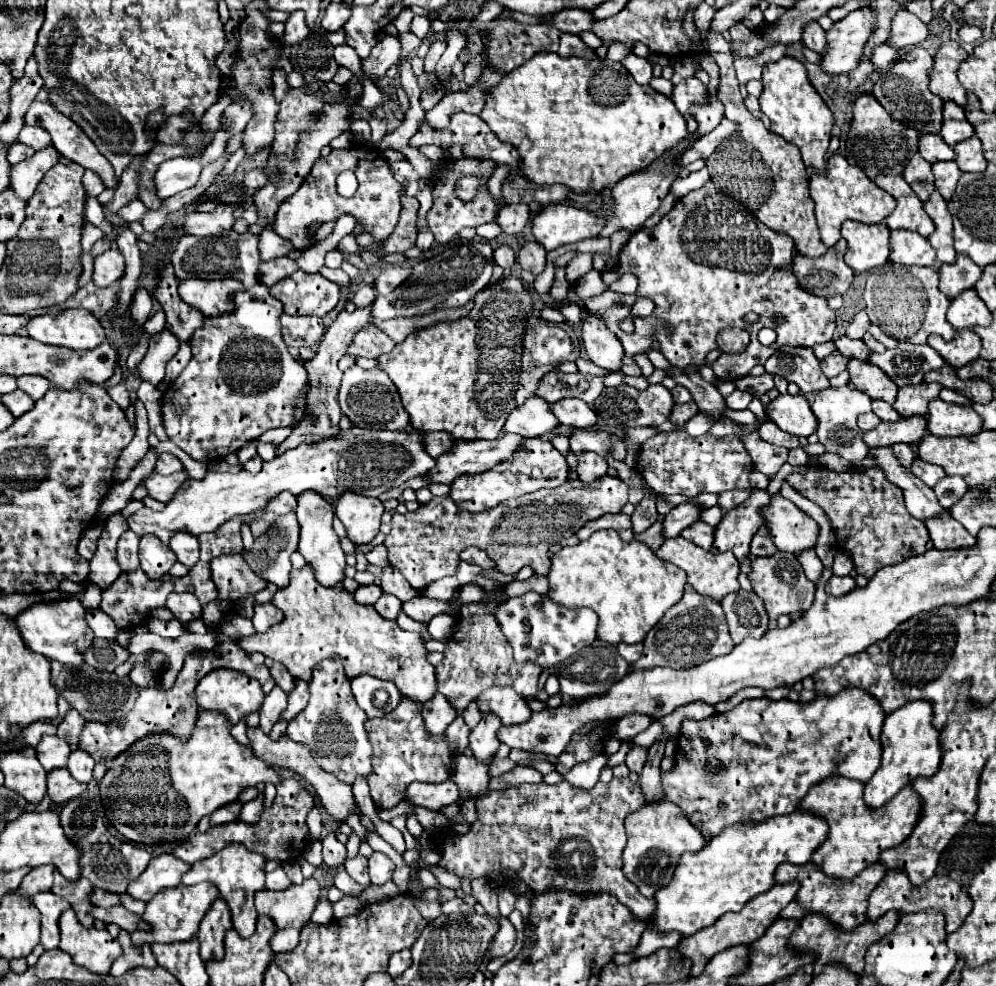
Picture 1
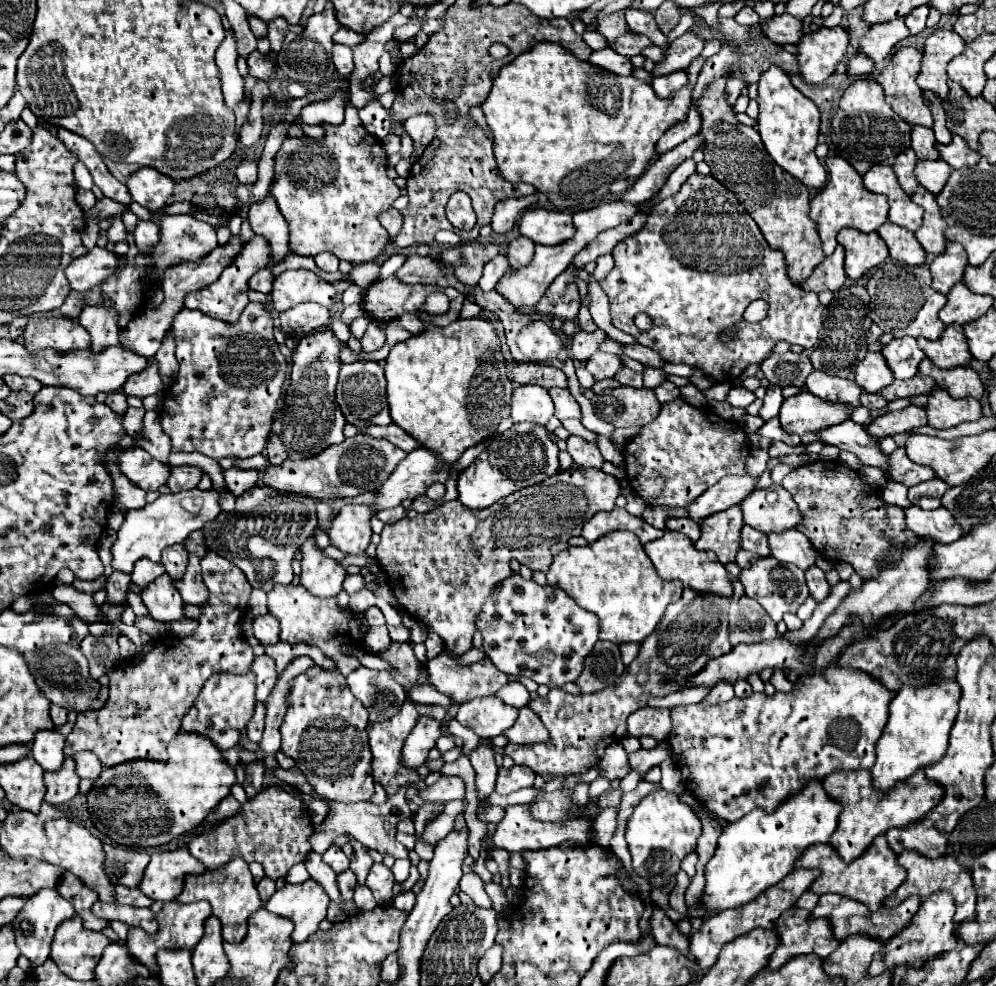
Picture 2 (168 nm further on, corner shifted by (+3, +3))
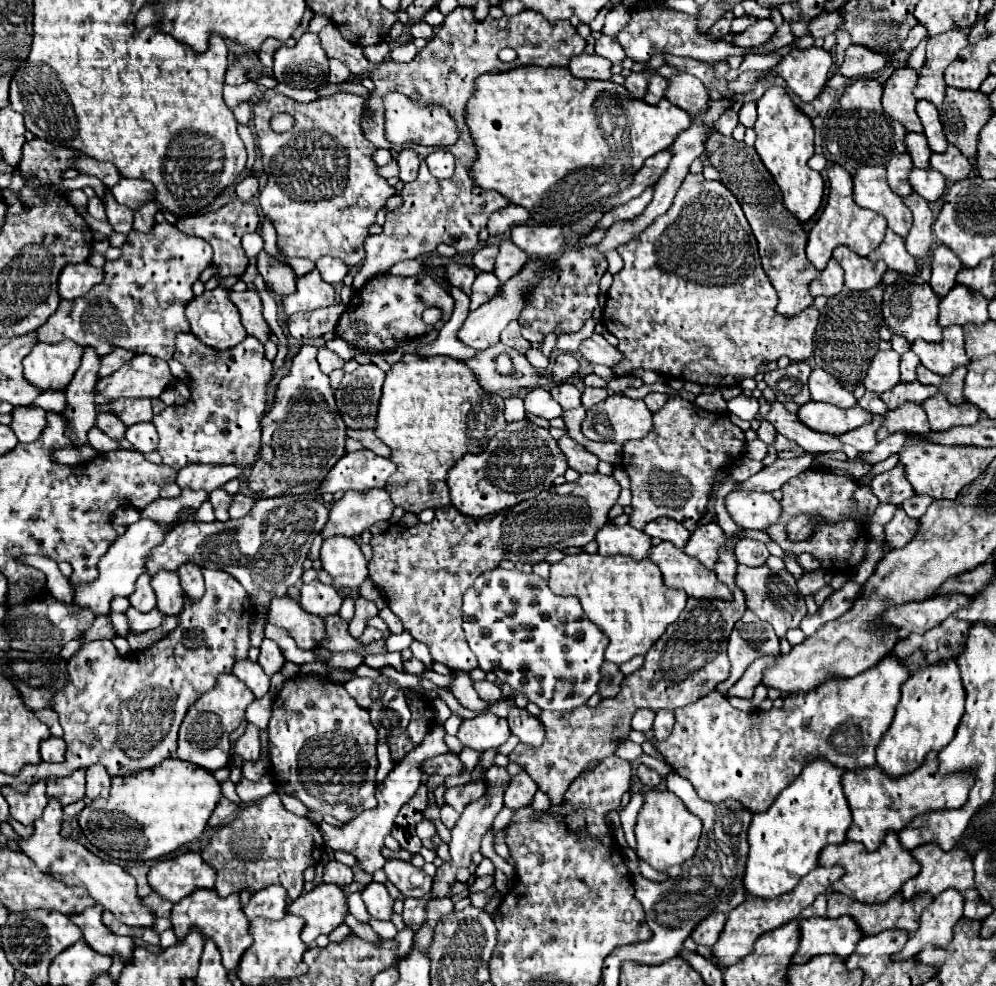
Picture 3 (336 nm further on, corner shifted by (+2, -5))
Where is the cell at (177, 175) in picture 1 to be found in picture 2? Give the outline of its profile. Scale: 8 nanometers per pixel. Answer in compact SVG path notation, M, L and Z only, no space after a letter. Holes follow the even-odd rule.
M140 168L126 182L126 186L128 186L134 202L156 212L156 210L164 208L164 202L172 194L176 182L152 168Z

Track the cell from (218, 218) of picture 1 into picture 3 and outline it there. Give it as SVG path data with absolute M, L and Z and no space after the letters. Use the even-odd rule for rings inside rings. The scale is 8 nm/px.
M169 222L155 224L153 232L149 234L131 230L127 242L121 246L121 258L115 262L105 262L105 280L93 286L85 296L71 302L61 302L57 312L37 330L37 340L59 342L63 338L69 338L81 346L93 344L93 348L97 348L97 352L101 354L109 352L109 348L113 346L123 346L169 360L175 348L175 334L189 332L189 322L185 320L185 304L195 296L191 286L199 278L199 274L211 264L211 260L213 248L209 248L209 242L197 236L189 236Z

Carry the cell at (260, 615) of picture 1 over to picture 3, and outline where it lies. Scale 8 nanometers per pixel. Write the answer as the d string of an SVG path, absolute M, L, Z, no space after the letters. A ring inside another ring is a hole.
M263 638L261 646L259 646L261 654L259 654L259 664L263 666L263 670L273 676L275 672L279 672L285 664L285 658L283 658L283 652L281 648L277 646L277 642L269 640L269 638Z

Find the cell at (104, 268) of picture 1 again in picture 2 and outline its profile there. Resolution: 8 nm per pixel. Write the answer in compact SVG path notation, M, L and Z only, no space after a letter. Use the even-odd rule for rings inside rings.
M92 248L84 256L72 260L72 264L66 268L66 278L70 282L70 288L76 292L86 292L92 286L100 284L104 278L114 274L118 266L118 260L112 252L104 248Z

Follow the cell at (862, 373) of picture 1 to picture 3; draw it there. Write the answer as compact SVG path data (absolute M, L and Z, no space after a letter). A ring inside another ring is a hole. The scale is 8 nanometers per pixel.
M895 350L877 352L867 370L863 386L875 394L891 390L899 382L899 358L901 356Z

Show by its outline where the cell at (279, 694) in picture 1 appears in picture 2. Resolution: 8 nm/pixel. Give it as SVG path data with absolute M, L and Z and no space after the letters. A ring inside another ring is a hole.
M256 702L256 708L254 708L254 714L252 714L252 720L248 722L246 726L246 734L248 734L248 740L252 742L260 742L260 736L264 732L264 704L262 702Z

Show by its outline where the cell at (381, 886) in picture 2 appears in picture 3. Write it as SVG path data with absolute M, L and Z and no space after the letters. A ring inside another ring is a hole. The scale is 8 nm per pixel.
M371 882L365 890L363 890L363 902L367 906L367 912L373 918L379 920L389 920L391 912L393 912L393 898L389 896L385 884L381 882Z

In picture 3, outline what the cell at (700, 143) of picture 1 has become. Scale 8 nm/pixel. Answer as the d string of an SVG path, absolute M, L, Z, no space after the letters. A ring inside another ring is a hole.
M649 186L641 196L633 198L633 200L629 200L629 202L625 202L625 204L621 204L621 206L617 206L617 208L607 210L607 212L603 214L603 218L597 222L597 226L599 226L599 228L609 228L609 226L611 226L613 222L617 222L617 220L631 220L633 216L639 216L639 214L647 208L647 204L651 202L653 190L655 190L655 186Z

